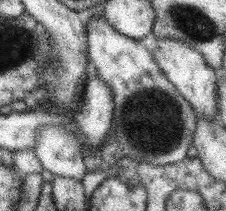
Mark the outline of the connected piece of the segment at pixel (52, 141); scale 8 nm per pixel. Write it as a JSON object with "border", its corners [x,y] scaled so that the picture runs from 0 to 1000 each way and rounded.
{"border":[[[208,592],[168,635],[146,697],[159,744],[181,763],[190,796],[221,810],[243,839],[314,839],[358,858],[376,815],[394,806],[394,758],[358,711],[354,678],[323,630],[310,630],[279,592]]]}

